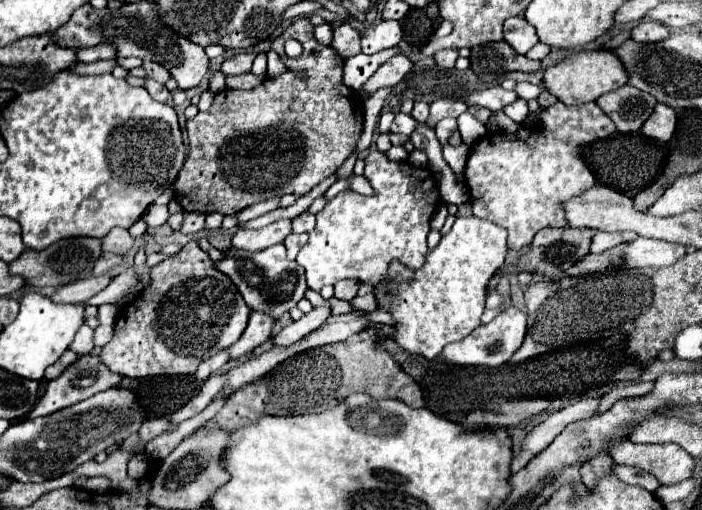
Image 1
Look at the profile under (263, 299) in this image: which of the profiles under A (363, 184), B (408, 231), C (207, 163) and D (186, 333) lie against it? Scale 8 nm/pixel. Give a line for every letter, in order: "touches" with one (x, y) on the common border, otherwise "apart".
A: apart
B: touches (304, 272)
C: apart
D: touches (234, 284)

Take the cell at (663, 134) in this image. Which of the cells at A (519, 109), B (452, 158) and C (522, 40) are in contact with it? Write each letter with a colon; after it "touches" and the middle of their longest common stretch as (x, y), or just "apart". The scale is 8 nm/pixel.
A: apart
B: apart
C: apart

